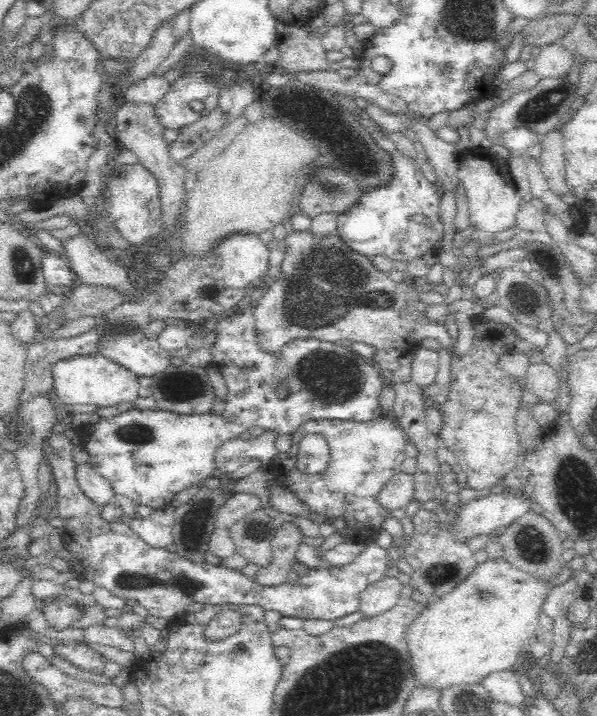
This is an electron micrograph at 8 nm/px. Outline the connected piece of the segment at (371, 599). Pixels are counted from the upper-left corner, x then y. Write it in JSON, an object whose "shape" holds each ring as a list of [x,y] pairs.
{"shape":[[[383,578],[362,592],[357,611],[363,618],[384,614],[396,604],[405,590],[404,579]]]}

